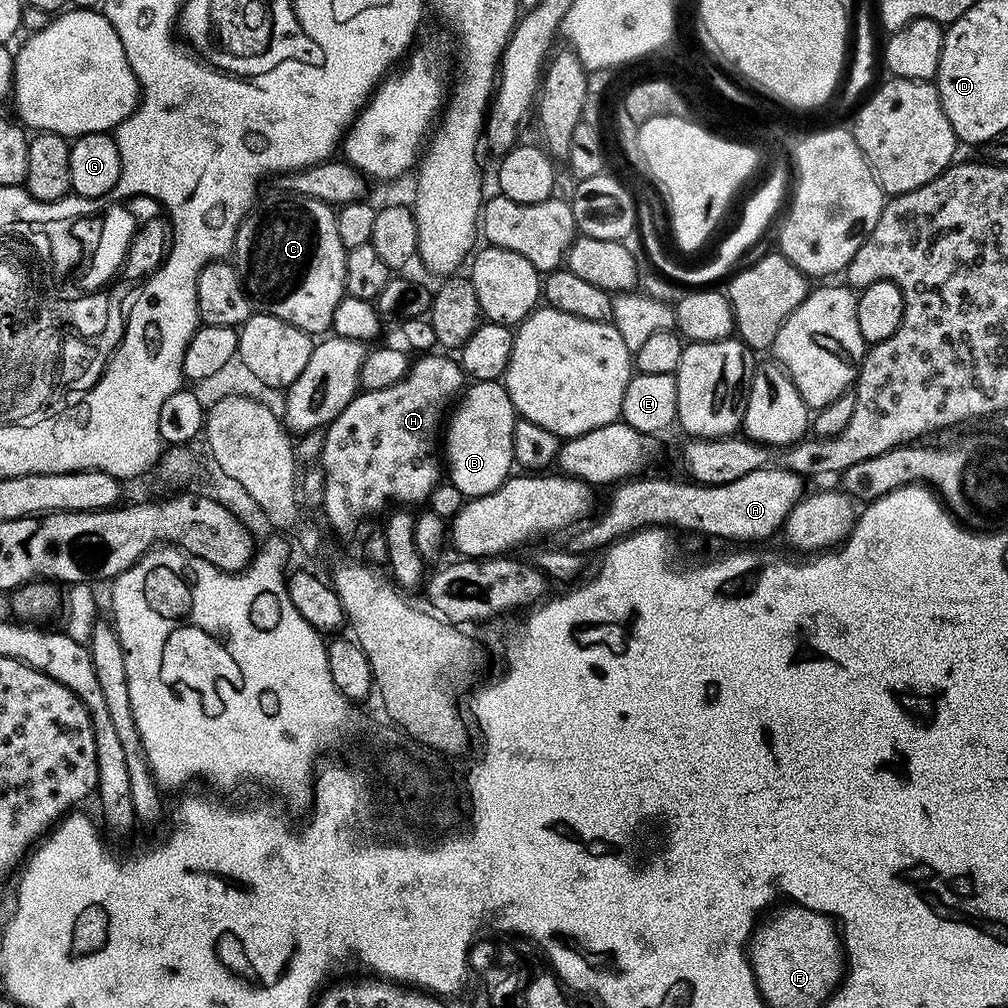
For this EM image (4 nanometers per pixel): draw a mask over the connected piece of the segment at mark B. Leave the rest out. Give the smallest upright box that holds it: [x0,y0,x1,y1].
[444,381,517,498]

